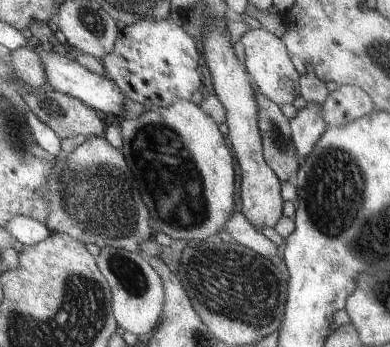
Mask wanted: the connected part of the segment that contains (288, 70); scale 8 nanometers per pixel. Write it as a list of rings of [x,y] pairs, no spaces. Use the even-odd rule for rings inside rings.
[[[250,29],[242,35],[242,44],[246,52],[245,69],[254,78],[256,85],[265,97],[276,102],[278,106],[292,104],[300,95],[300,83],[298,83],[297,69],[294,69],[293,61],[289,57],[285,43],[280,41],[268,30]]]

